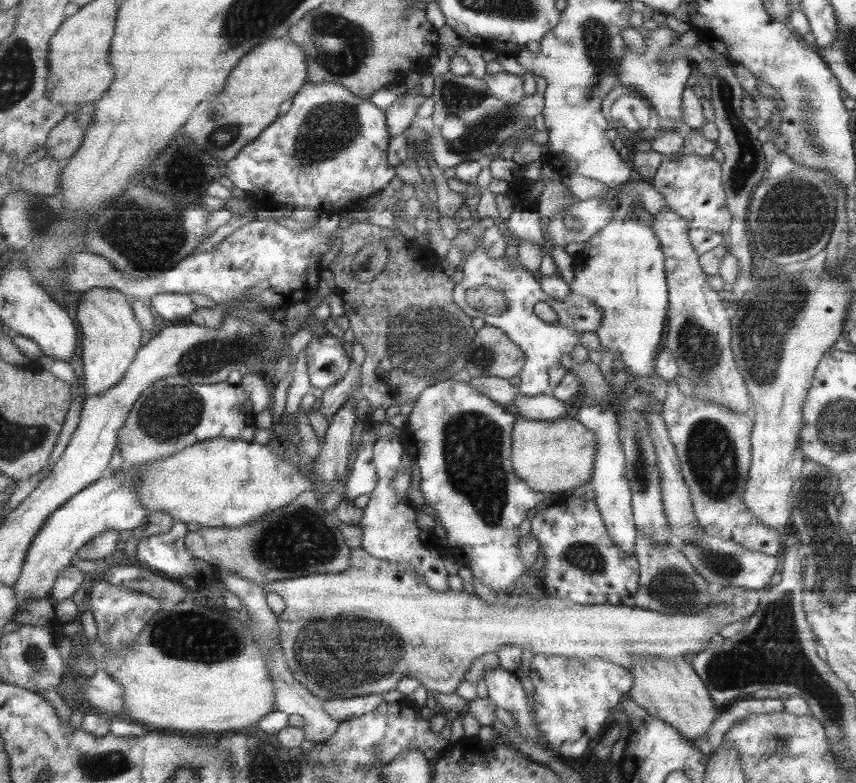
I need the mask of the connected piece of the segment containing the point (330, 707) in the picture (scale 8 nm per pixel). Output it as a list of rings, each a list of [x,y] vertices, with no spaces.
[[[370,694],[358,696],[354,699],[333,699],[325,701],[325,709],[335,720],[347,721],[349,718],[363,716],[368,712],[373,712],[383,704],[383,696],[380,694]]]

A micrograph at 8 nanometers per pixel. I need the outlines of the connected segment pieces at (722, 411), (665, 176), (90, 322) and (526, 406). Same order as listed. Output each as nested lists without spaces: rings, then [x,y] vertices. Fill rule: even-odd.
[[[660,347],[652,363],[655,374],[667,382],[660,414],[676,454],[679,472],[689,489],[698,526],[705,534],[733,542],[746,550],[777,556],[782,551],[788,531],[765,528],[747,512],[742,503],[750,463],[751,413],[737,414],[719,404],[707,404],[683,396],[674,383],[678,366],[667,347]]]
[[[695,153],[673,155],[673,160],[661,159],[649,183],[662,196],[666,207],[685,219],[688,228],[725,233],[731,221],[720,183],[720,164],[712,156],[702,157]]]
[[[113,288],[87,290],[78,300],[75,316],[83,333],[81,356],[84,364],[85,394],[87,397],[103,394],[123,380],[135,355],[143,348],[145,342],[142,326],[138,323],[133,302],[123,292]]]
[[[517,393],[513,405],[518,416],[525,420],[557,420],[567,417],[563,402],[549,394],[521,396]]]

